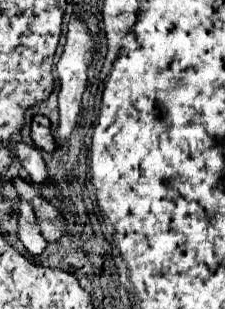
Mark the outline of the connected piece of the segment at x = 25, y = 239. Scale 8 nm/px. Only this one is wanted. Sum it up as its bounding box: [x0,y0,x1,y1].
[16,198,46,256]

